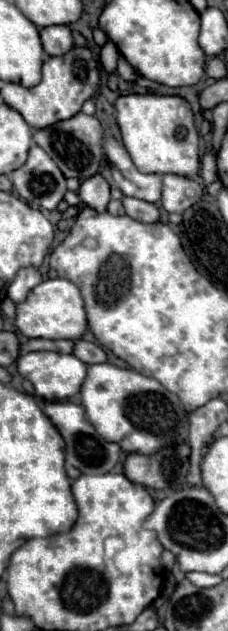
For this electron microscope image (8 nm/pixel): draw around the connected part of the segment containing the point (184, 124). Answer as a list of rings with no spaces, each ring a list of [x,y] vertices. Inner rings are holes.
[[[128,94],[120,96],[114,104],[116,122],[120,126],[122,142],[140,172],[146,174],[184,174],[186,178],[198,176],[198,132],[194,126],[190,104],[178,96],[156,94]]]

